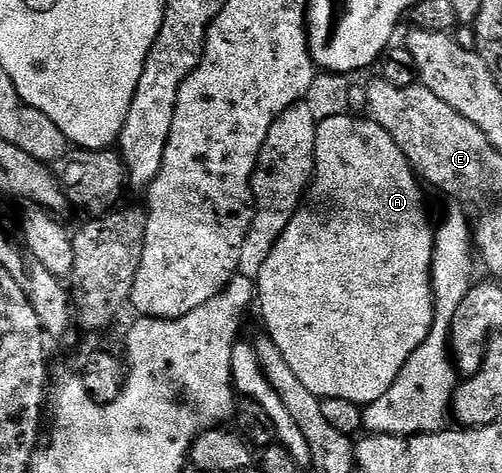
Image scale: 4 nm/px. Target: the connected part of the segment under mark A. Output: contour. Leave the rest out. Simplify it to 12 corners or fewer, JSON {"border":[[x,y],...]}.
{"border":[[318,126],[256,279],[307,390],[365,406],[433,322],[423,185]]}

